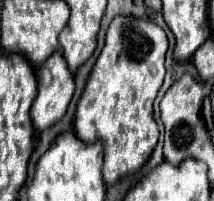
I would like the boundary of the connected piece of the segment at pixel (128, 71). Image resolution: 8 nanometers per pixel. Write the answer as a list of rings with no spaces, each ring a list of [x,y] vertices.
[[[116,17],[110,23],[106,45],[88,77],[74,117],[74,133],[82,141],[100,141],[104,145],[106,185],[136,173],[158,143],[158,125],[152,115],[152,103],[164,81],[166,51],[168,37],[154,21]]]

